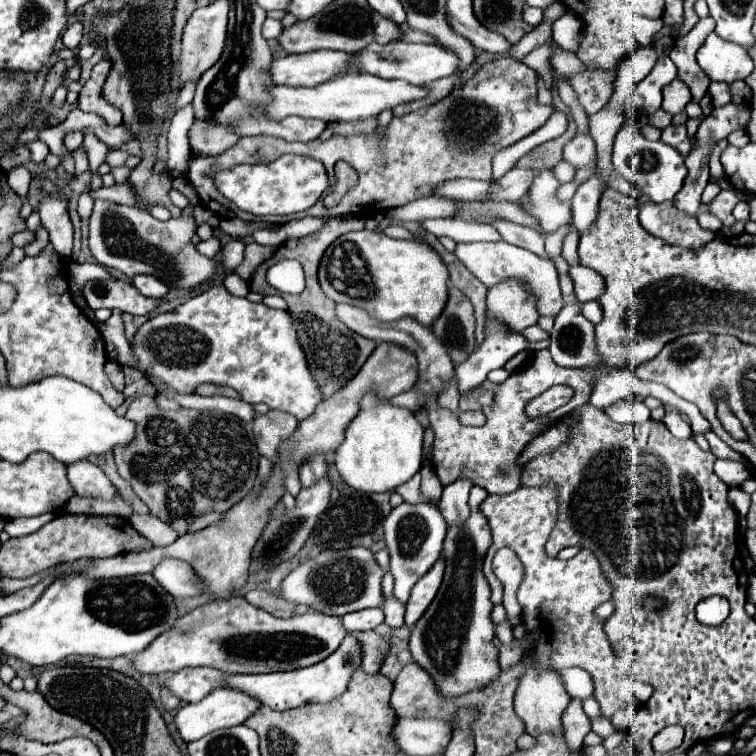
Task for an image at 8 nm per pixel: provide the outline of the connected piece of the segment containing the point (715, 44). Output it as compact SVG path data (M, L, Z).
M715 32L706 38L696 52L696 62L714 82L744 80L750 70L754 70L752 58L746 50L742 50L742 46L734 46L732 42L718 38Z

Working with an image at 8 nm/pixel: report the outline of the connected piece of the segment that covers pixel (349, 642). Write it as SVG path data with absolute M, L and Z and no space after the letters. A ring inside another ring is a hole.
M346 636L334 654L330 654L326 660L314 666L292 672L274 672L274 674L232 674L226 678L224 686L240 690L272 710L290 710L308 702L330 702L338 698L338 694L346 690L350 674L360 666L360 660L362 660L360 644L352 636Z

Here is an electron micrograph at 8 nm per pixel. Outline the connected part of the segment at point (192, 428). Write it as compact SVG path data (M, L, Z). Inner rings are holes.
M154 396L134 398L128 406L126 418L136 422L136 434L128 446L114 448L118 474L130 482L132 490L150 508L150 514L174 526L180 536L186 534L186 528L194 518L208 512L224 514L252 490L260 454L256 448L252 426L244 426L242 420L216 410L162 410L156 404Z

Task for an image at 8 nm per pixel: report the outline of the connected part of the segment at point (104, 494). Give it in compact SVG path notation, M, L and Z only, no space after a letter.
M78 460L68 466L68 482L74 490L82 496L96 496L96 498L112 498L116 494L112 482L106 474L90 460Z

